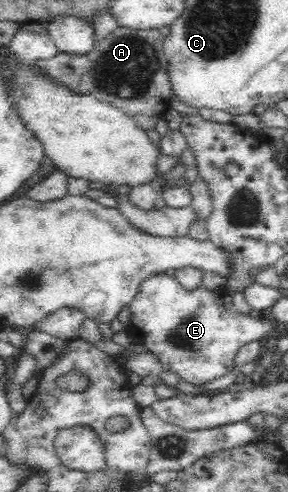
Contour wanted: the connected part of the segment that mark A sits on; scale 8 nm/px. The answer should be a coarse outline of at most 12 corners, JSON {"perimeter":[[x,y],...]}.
{"perimeter":[[159,30],[22,64],[155,129],[172,108]]}

